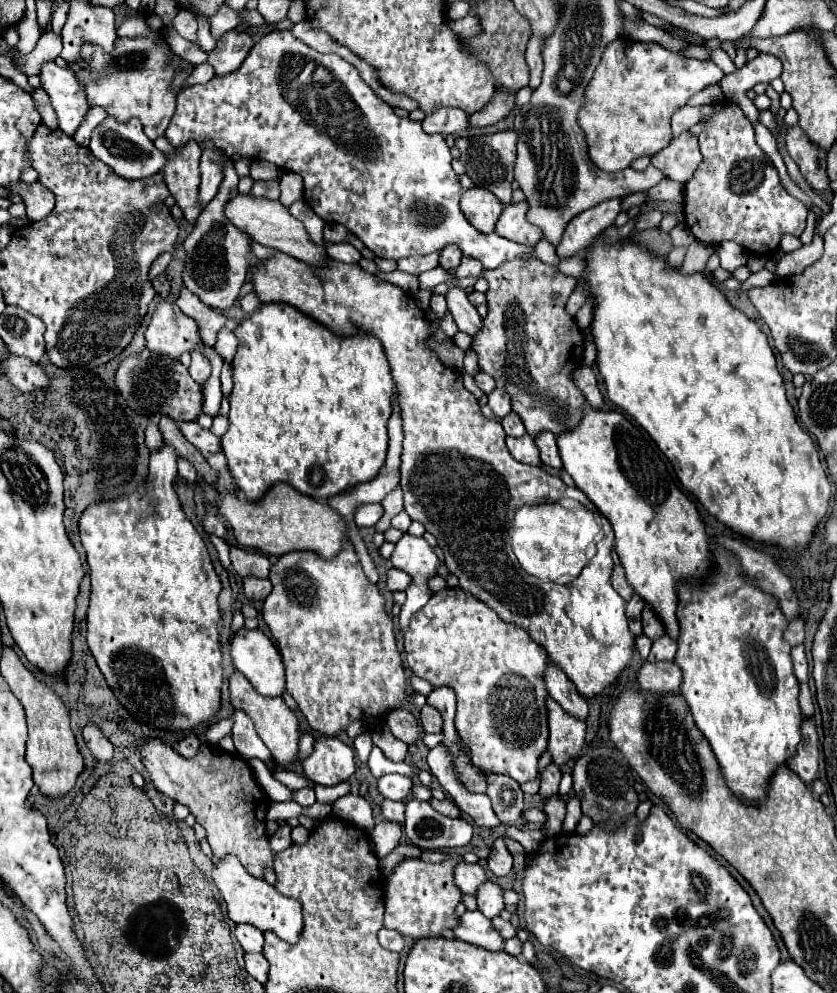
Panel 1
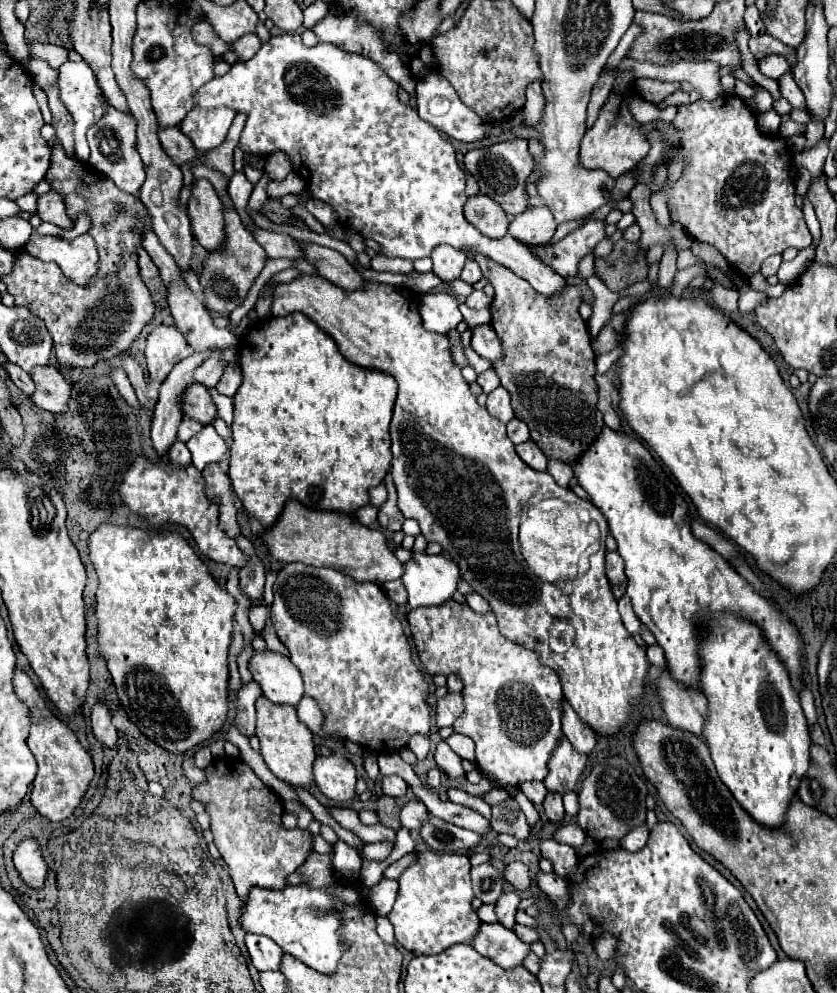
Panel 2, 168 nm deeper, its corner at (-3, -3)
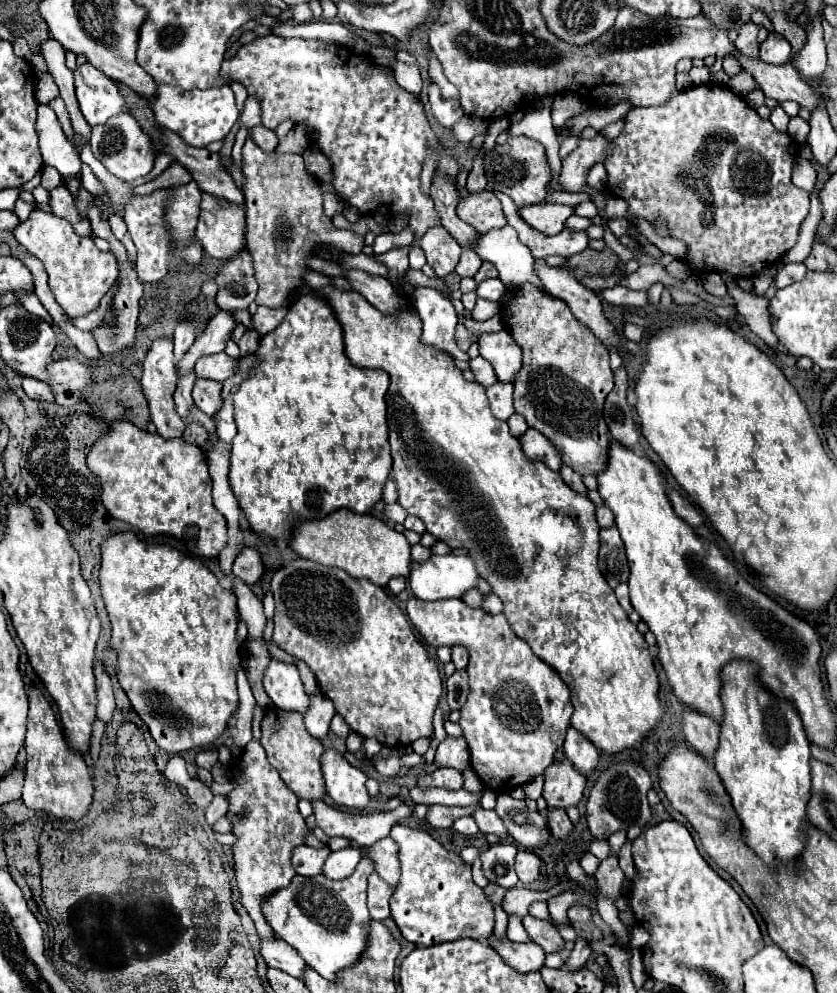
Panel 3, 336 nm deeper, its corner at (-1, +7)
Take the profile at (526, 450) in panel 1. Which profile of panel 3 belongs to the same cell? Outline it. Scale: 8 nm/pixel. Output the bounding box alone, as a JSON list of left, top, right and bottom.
[520,428,560,470]

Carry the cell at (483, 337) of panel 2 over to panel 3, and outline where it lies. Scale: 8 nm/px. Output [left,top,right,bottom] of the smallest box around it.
[478,330,522,382]

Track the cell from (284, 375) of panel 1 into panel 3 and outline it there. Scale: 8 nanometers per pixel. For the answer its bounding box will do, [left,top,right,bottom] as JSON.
[230,292,392,540]

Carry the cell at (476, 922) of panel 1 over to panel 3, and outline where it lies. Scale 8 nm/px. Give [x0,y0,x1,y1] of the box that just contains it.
[488,934,544,972]

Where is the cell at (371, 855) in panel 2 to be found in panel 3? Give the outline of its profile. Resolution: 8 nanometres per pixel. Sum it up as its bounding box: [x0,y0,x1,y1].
[368,838,400,887]

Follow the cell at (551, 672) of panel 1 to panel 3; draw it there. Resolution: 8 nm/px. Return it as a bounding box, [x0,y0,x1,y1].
[564,726,598,776]

